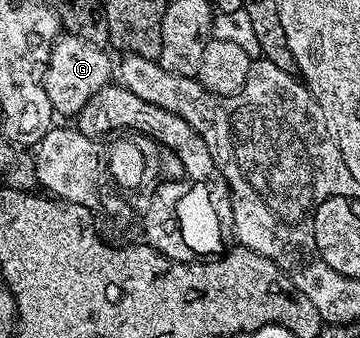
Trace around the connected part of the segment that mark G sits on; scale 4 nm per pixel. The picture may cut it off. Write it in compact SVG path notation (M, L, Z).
M63 33L54 39L44 62L41 84L48 92L48 100L55 115L77 116L84 108L84 104L88 104L88 100L96 96L96 92L111 85L112 66L110 70L110 58L106 52L101 46L88 44L88 40L80 40L80 36Z

